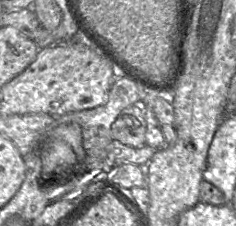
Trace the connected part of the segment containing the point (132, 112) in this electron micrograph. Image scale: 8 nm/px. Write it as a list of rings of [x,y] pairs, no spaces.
[[[133,104],[122,110],[111,127],[113,140],[134,148],[145,145],[145,133],[145,110],[141,104]]]

